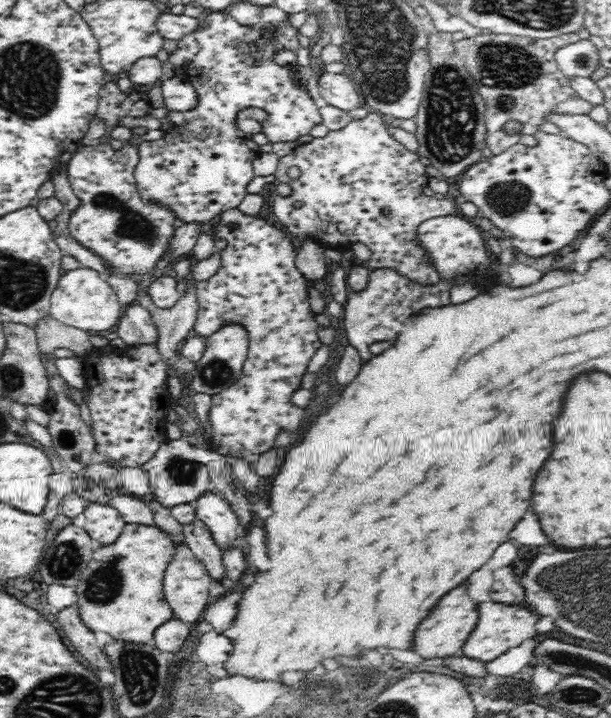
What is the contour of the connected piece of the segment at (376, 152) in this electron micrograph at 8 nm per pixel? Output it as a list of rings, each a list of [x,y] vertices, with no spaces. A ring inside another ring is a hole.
[[[370,111],[364,119],[352,120],[345,128],[330,131],[324,138],[314,138],[312,142],[300,145],[292,154],[280,157],[275,175],[281,183],[290,186],[291,194],[287,197],[275,195],[272,210],[292,235],[307,234],[304,238],[312,237],[334,250],[349,247],[353,242],[362,242],[371,252],[366,263],[371,270],[395,270],[414,284],[434,286],[438,284],[439,276],[429,266],[424,247],[418,243],[417,226],[432,217],[460,214],[459,208],[444,197],[437,200],[424,194],[429,179],[424,171],[425,165],[420,162],[416,152],[408,151],[388,134],[384,118]],[[297,201],[302,203],[301,208],[293,208]]]

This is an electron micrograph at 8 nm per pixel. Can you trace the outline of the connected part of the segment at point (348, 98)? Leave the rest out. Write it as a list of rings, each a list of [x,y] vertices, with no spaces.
[[[322,72],[318,77],[318,88],[323,102],[346,112],[364,106],[358,87],[346,75]]]

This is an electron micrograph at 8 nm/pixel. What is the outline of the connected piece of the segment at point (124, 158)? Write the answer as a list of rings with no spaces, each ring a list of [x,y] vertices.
[[[135,142],[125,145],[120,150],[112,150],[112,147],[106,144],[80,145],[75,154],[68,159],[68,164],[64,166],[70,186],[76,197],[80,199],[80,205],[70,216],[67,226],[69,234],[96,255],[104,257],[114,274],[120,273],[125,276],[130,276],[132,273],[141,276],[145,272],[150,272],[154,264],[162,258],[164,249],[178,225],[175,216],[166,207],[140,201],[135,187],[135,168],[138,161]]]

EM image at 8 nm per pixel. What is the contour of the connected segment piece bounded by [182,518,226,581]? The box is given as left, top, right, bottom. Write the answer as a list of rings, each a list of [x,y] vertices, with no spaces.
[[[196,518],[191,523],[183,524],[183,538],[192,553],[204,564],[208,573],[216,580],[226,576],[222,561],[222,548],[214,541],[214,535],[204,521]]]

